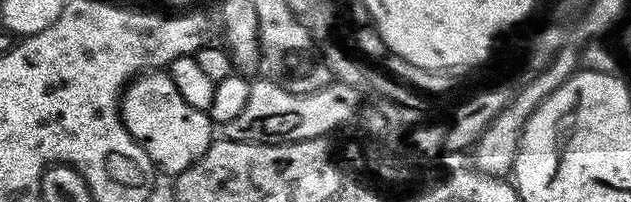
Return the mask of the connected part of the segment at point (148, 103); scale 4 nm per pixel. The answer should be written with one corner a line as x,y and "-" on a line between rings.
150,68
130,79
120,95
120,113
124,128
148,152
159,171
167,170
170,176
184,172
210,147
212,123
207,111
192,108
180,96
165,69

